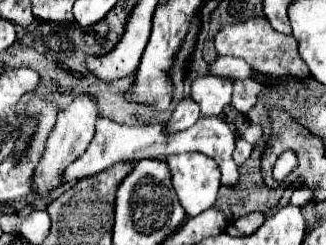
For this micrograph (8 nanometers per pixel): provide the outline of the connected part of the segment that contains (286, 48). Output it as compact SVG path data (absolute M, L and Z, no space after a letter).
M250 17L248 21L222 27L222 31L214 39L214 47L216 47L218 55L230 55L230 57L244 59L260 75L300 77L300 79L310 75L306 63L302 63L302 57L298 55L296 39L292 35L284 35L284 33L274 31L264 17Z

